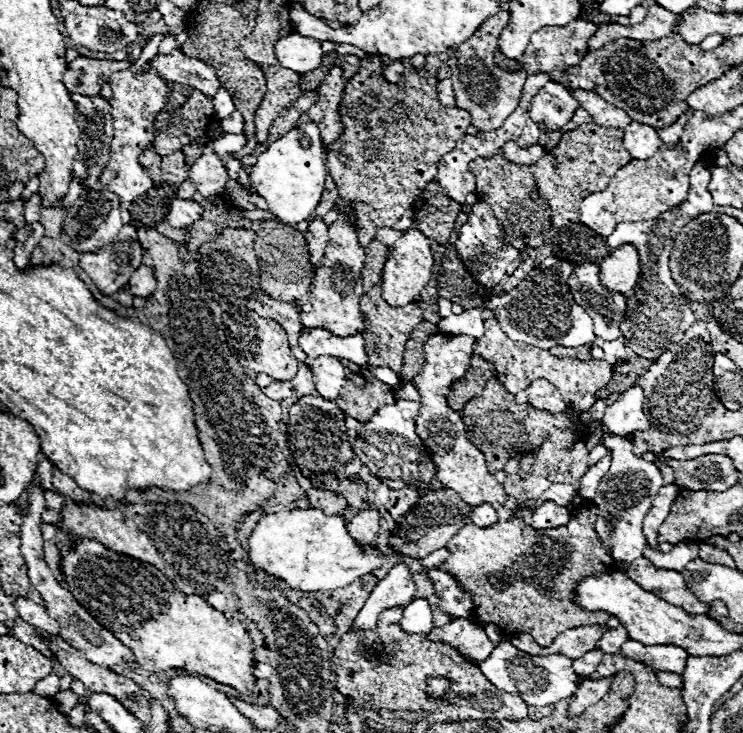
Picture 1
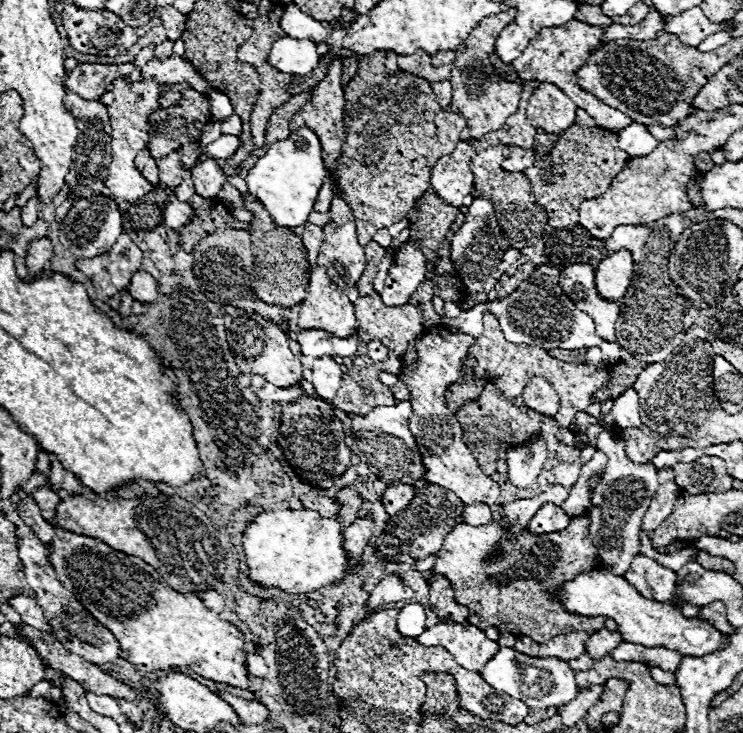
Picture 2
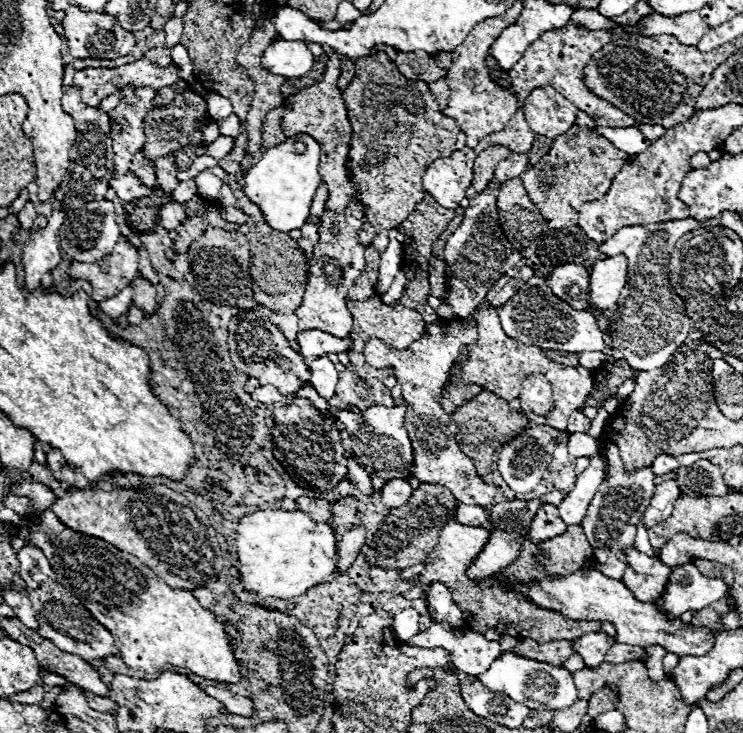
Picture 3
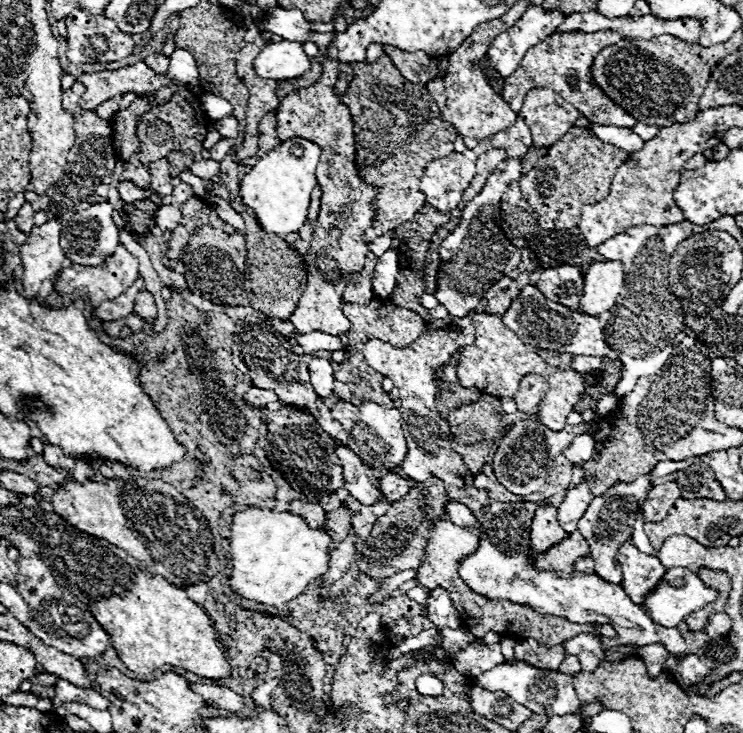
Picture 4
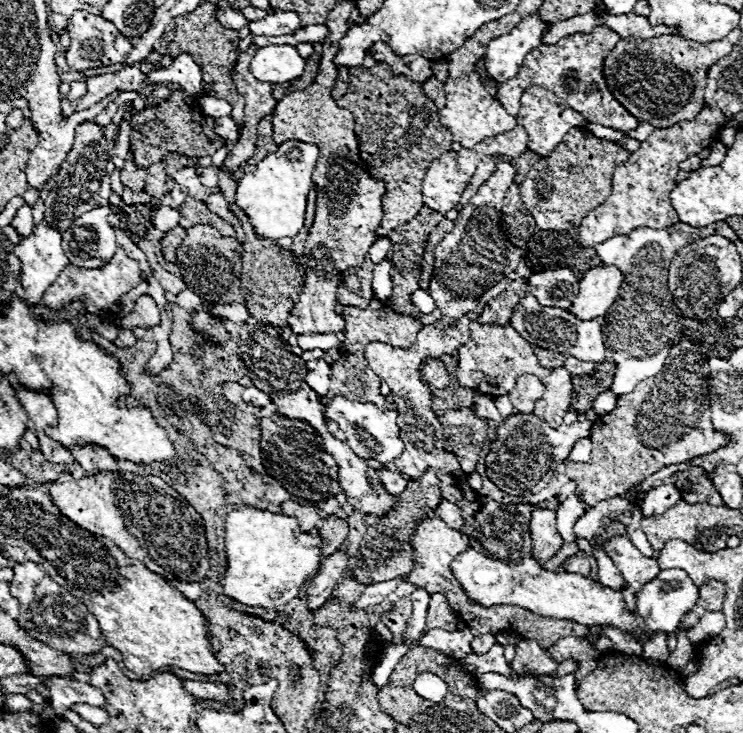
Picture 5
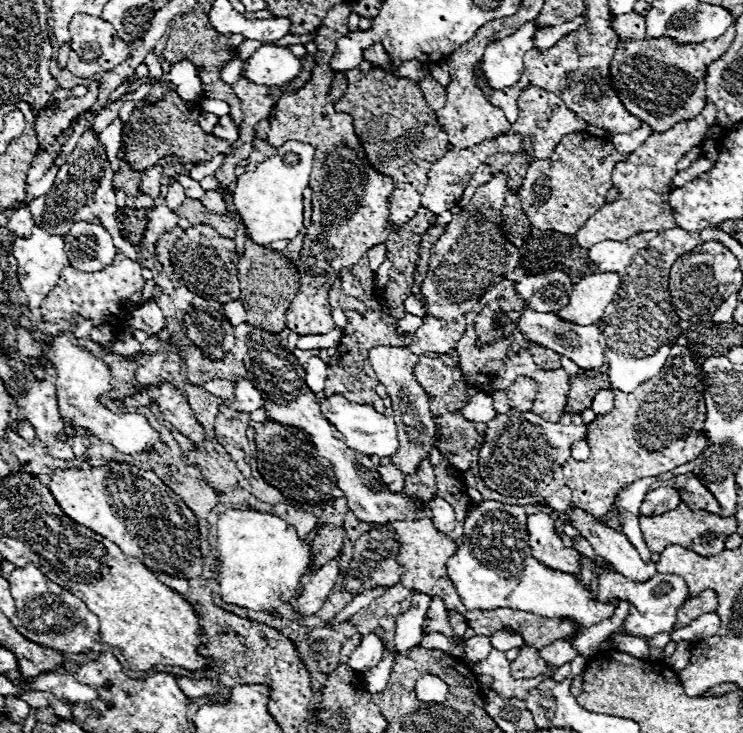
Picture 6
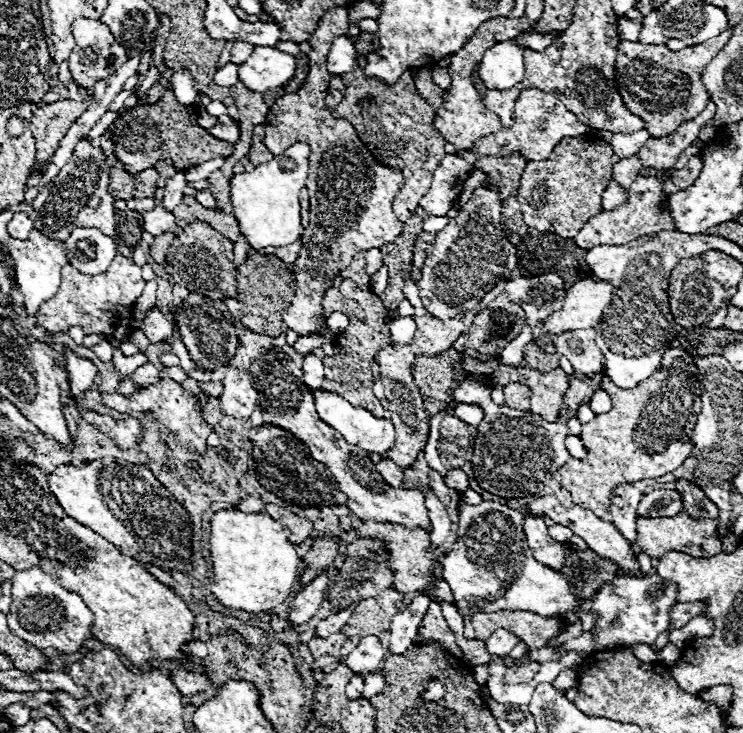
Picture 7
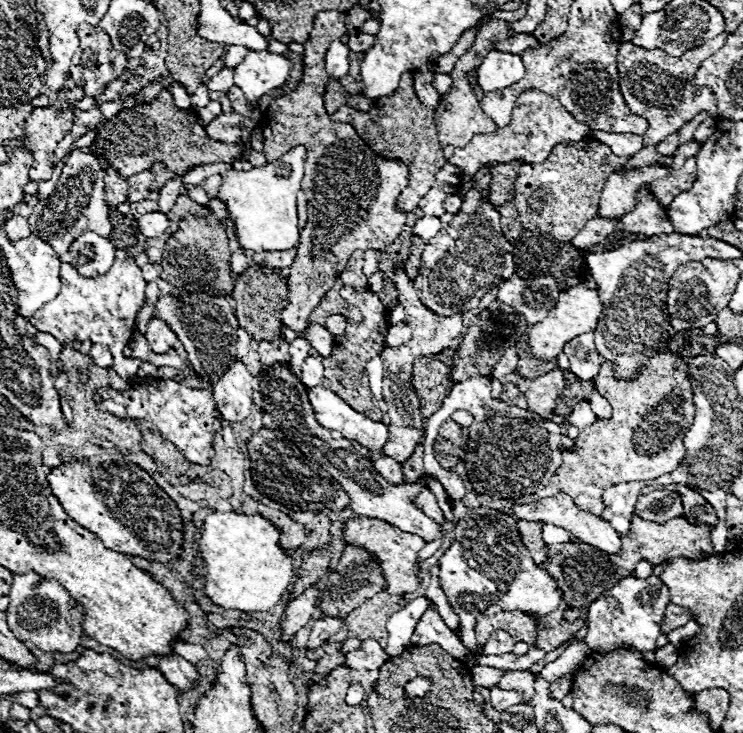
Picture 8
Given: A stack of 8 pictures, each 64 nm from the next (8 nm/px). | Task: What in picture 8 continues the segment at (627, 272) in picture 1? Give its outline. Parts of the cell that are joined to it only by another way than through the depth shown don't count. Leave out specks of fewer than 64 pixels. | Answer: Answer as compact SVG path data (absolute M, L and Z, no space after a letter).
M582 284L570 286L568 290L564 290L560 294L558 304L548 312L548 316L542 322L538 322L538 324L532 326L532 330L528 334L530 350L536 356L544 356L544 358L558 356L568 340L572 340L574 336L578 336L582 332L588 332L588 330L596 328L598 318L602 314L602 308L604 306L602 306L602 300L598 296L598 288L584 288Z

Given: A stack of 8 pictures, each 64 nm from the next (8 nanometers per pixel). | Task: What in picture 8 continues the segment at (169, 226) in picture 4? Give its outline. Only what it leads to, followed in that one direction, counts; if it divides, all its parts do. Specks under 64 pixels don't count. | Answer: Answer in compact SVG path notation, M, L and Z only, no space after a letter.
M148 212L144 216L138 218L138 228L140 228L140 234L144 234L146 238L156 238L156 236L162 236L170 226L170 220L164 212Z

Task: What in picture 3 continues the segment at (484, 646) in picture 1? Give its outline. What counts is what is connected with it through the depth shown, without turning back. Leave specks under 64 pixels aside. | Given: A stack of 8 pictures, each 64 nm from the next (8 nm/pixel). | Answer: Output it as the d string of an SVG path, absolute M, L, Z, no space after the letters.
M432 624L406 644L436 648L442 646L452 654L454 666L466 674L478 676L500 656L500 644L490 642L484 634L470 628L452 628L448 624Z

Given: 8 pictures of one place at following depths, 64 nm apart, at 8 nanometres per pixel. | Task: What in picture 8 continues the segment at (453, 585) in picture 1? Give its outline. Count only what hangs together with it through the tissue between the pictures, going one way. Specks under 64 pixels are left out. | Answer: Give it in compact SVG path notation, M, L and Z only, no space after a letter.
M432 604L428 612L418 620L416 630L412 634L412 644L414 646L424 646L424 644L440 644L452 658L466 660L466 648L458 640L458 636L444 624L442 616L438 614L436 606Z

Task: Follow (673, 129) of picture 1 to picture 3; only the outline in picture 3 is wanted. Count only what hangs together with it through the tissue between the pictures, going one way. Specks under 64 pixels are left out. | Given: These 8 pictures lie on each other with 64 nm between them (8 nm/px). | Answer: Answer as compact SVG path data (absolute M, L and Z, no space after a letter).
M638 124L638 128L642 130L642 134L646 136L646 138L650 138L650 140L658 140L660 136L664 136L664 126L652 126L652 124Z

